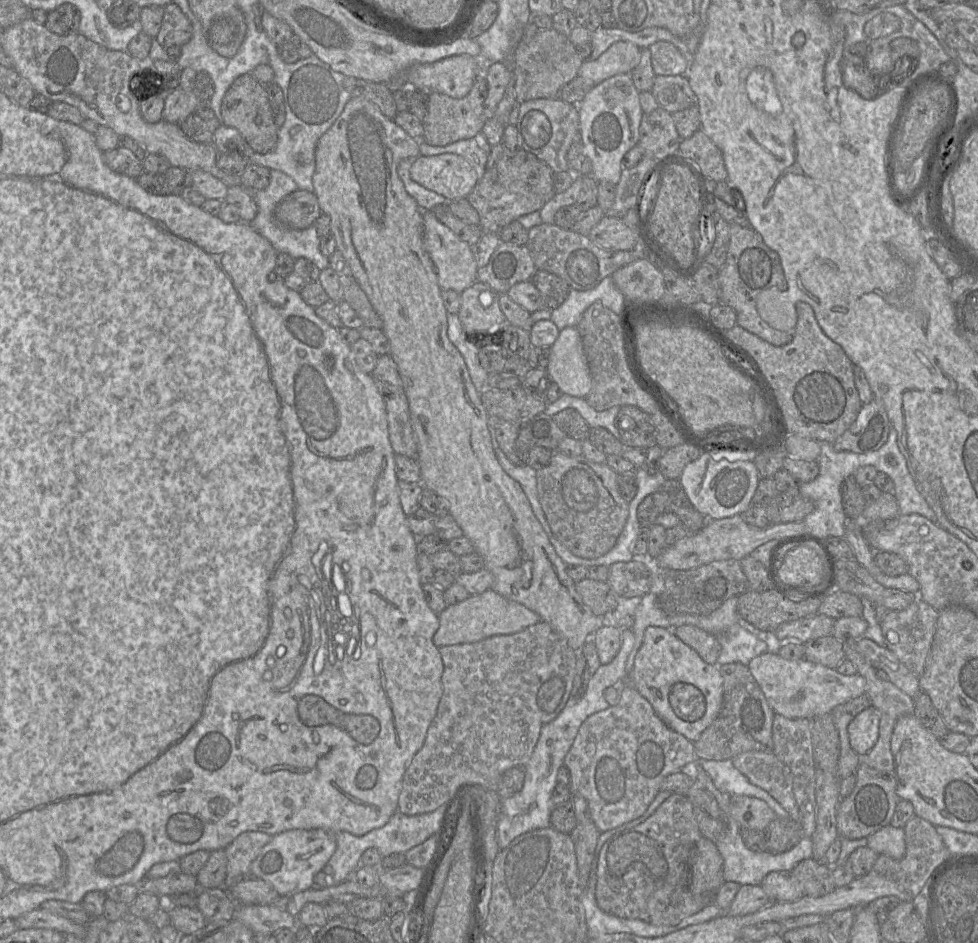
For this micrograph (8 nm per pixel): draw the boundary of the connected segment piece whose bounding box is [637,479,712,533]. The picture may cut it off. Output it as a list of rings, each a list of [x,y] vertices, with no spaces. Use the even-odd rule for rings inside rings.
[[[666,479],[665,483],[657,491],[646,496],[638,506],[637,520],[642,529],[648,529],[654,525],[656,519],[663,514],[676,515],[689,533],[700,531],[707,523],[707,520],[712,520],[707,519],[707,517],[693,506],[679,479]]]

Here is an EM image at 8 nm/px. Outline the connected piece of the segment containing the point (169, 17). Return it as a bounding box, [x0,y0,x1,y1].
[155,2,193,48]

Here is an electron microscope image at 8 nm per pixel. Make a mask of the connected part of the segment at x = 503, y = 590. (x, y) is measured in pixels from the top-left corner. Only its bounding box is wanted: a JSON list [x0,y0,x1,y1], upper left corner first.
[313,96,603,651]

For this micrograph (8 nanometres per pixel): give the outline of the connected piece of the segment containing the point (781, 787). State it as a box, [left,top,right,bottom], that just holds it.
[732,751,800,823]

